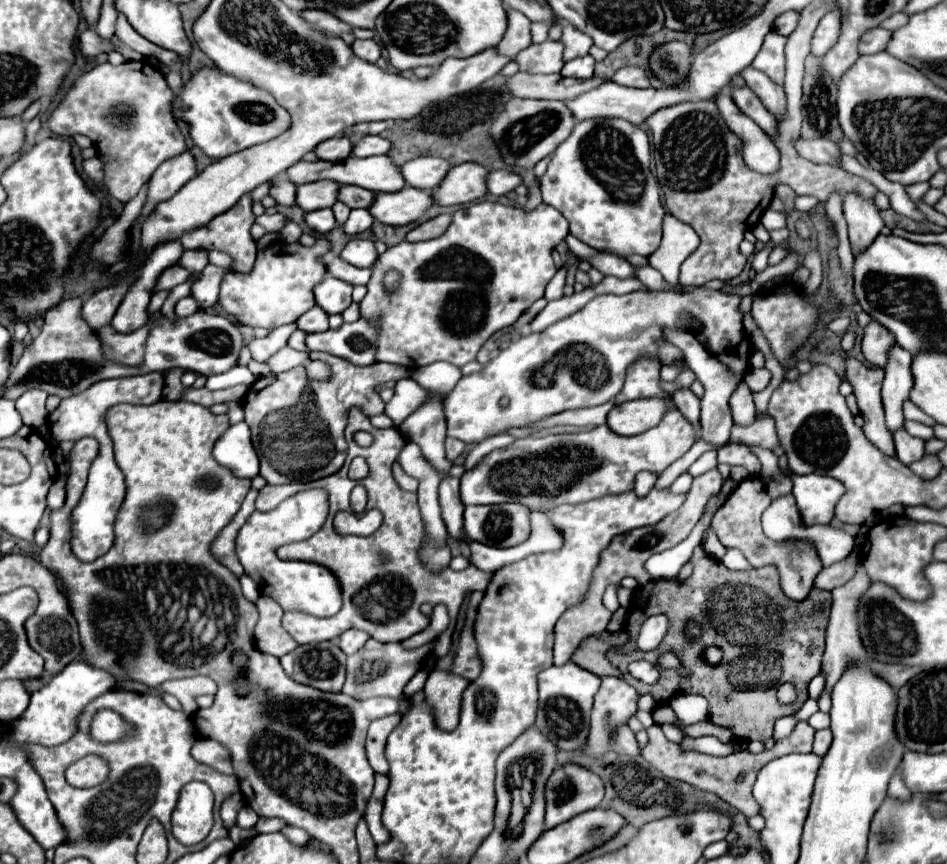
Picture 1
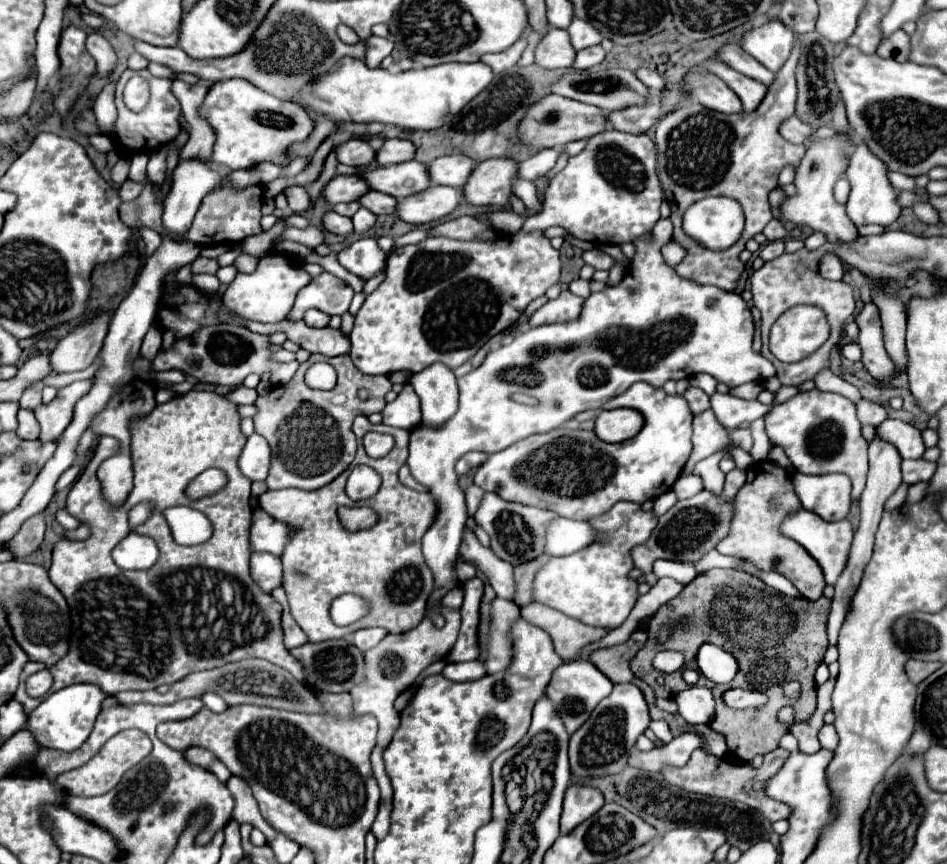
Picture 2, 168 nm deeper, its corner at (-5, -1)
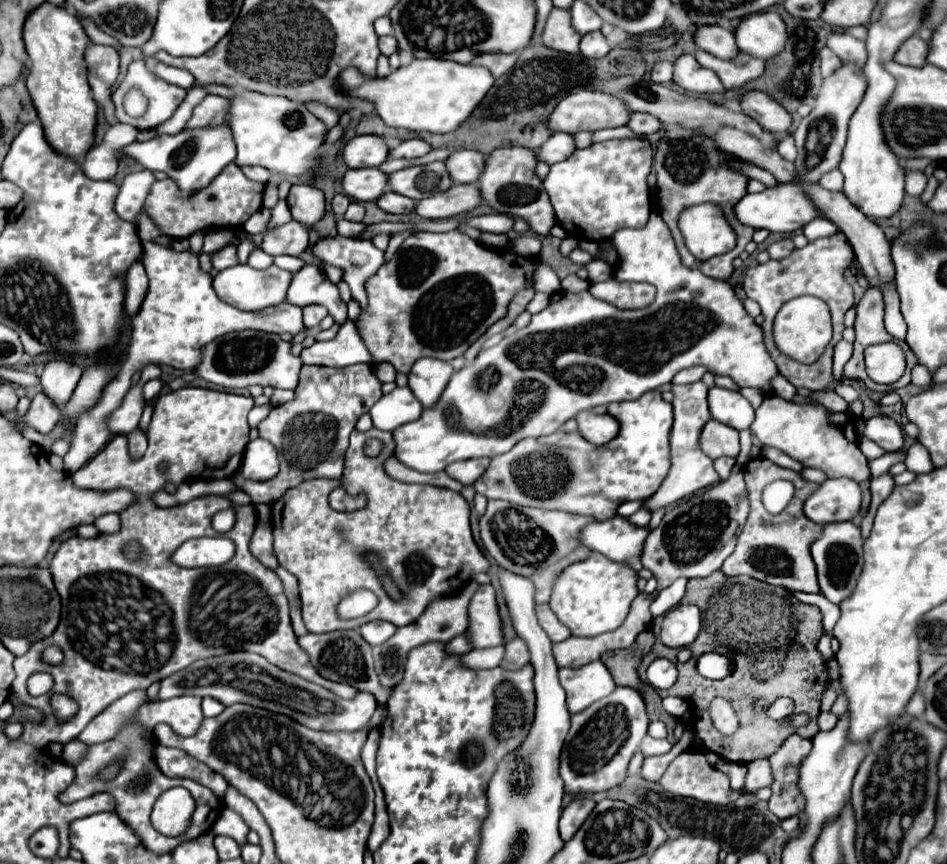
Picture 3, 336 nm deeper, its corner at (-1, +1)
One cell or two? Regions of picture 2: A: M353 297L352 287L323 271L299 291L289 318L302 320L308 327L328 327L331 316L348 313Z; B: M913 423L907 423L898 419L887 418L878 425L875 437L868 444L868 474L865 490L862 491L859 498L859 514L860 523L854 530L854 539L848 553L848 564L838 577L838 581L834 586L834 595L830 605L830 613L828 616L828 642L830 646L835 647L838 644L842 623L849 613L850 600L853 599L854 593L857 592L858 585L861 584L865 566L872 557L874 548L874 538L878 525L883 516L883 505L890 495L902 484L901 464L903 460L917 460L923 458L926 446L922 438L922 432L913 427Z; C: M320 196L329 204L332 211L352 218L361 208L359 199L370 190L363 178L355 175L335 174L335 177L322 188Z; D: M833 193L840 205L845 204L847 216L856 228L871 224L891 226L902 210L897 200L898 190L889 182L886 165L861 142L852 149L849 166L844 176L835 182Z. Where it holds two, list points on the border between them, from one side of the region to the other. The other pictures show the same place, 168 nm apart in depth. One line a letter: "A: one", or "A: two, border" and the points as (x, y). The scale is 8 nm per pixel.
A: two, border (330, 316), (318, 308), (309, 308), (304, 313), (302, 319)
B: two, border (877, 431), (883, 439), (896, 448), (896, 451), (903, 459)
C: two, border (357, 202), (355, 200), (338, 202), (331, 209)
D: two, border (845, 175), (849, 184), (849, 192), (845, 204)

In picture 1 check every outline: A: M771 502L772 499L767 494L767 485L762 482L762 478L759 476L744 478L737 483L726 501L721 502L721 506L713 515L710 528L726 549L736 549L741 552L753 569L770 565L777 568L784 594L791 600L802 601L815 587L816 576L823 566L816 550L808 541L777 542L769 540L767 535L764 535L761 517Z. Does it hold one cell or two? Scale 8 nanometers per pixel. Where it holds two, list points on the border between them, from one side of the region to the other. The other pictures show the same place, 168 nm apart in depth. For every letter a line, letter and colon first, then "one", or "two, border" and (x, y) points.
A: one

